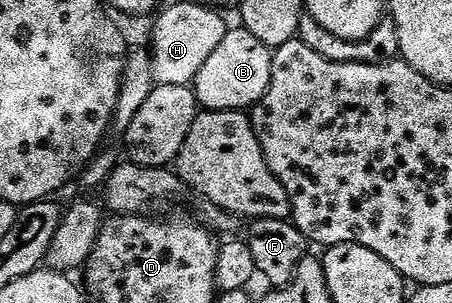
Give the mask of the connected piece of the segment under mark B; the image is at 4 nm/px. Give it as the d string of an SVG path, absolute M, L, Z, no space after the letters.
M241 26L231 27L226 33L224 42L216 46L216 51L204 62L200 74L196 74L193 82L194 97L207 112L241 112L253 109L260 103L272 82L273 51L260 42L260 38L252 38Z

